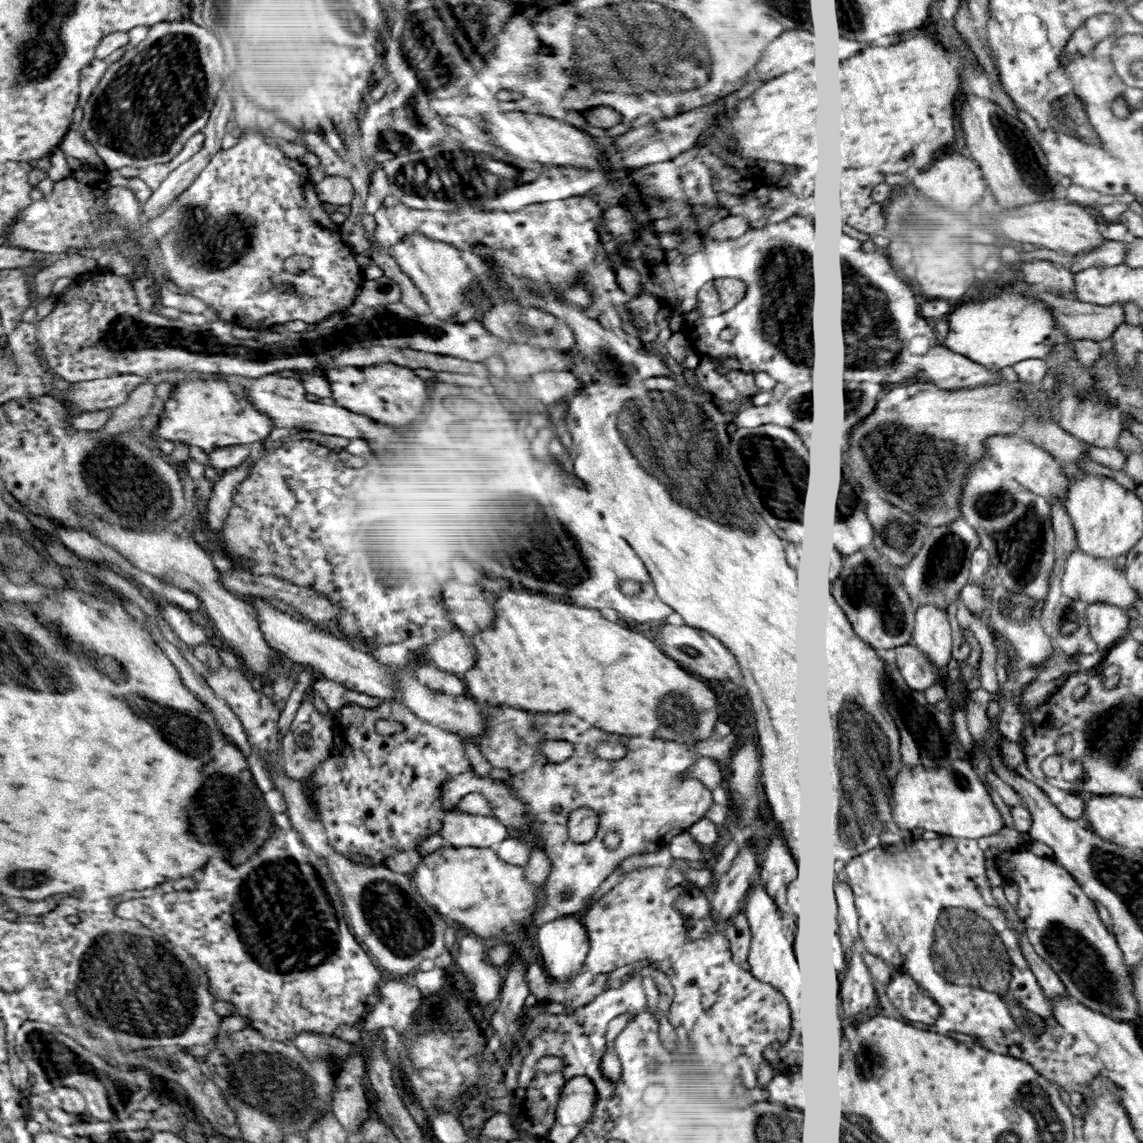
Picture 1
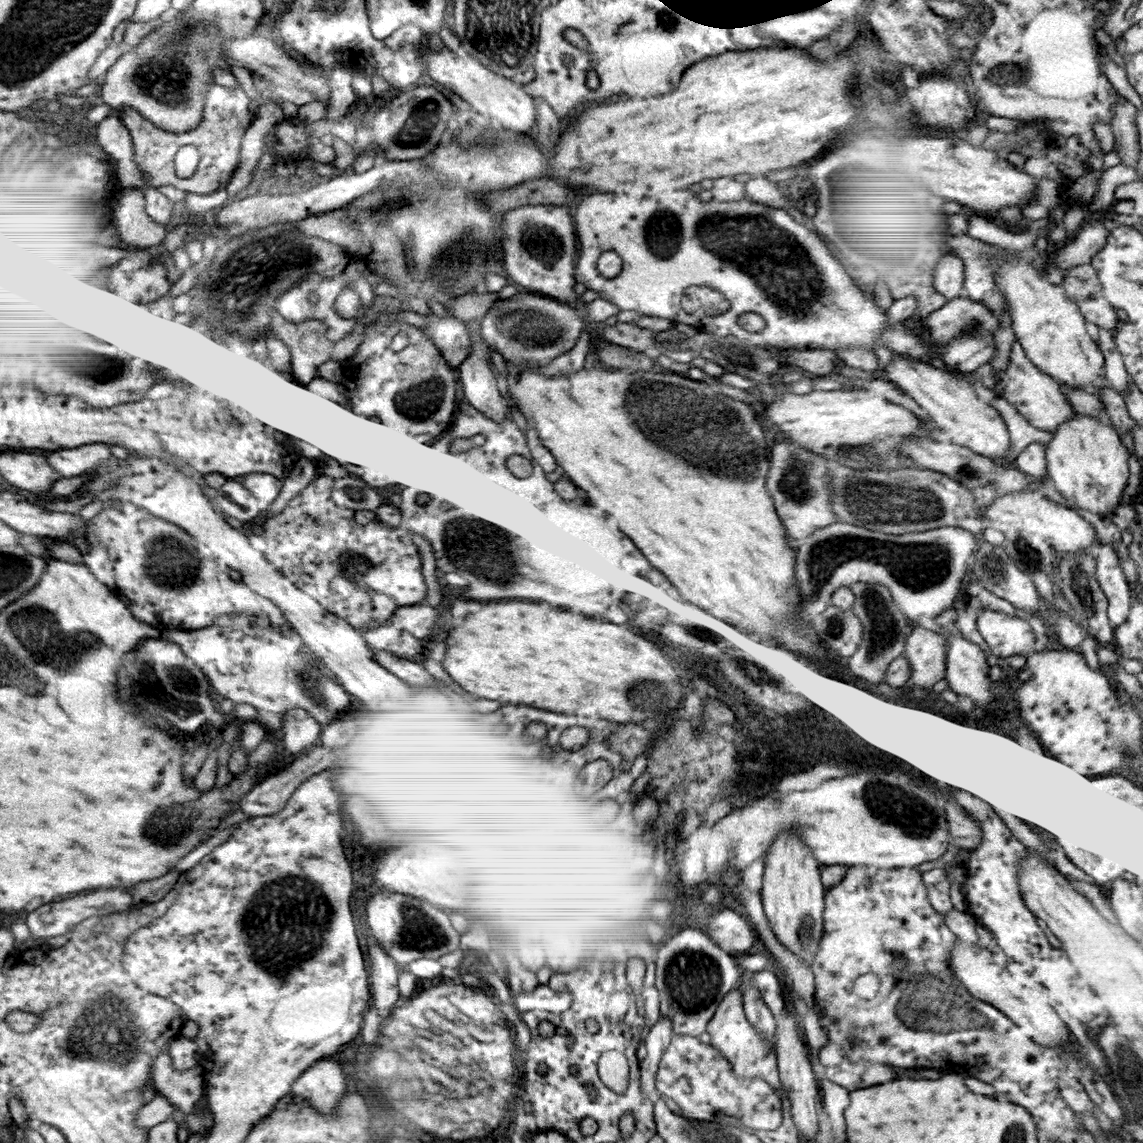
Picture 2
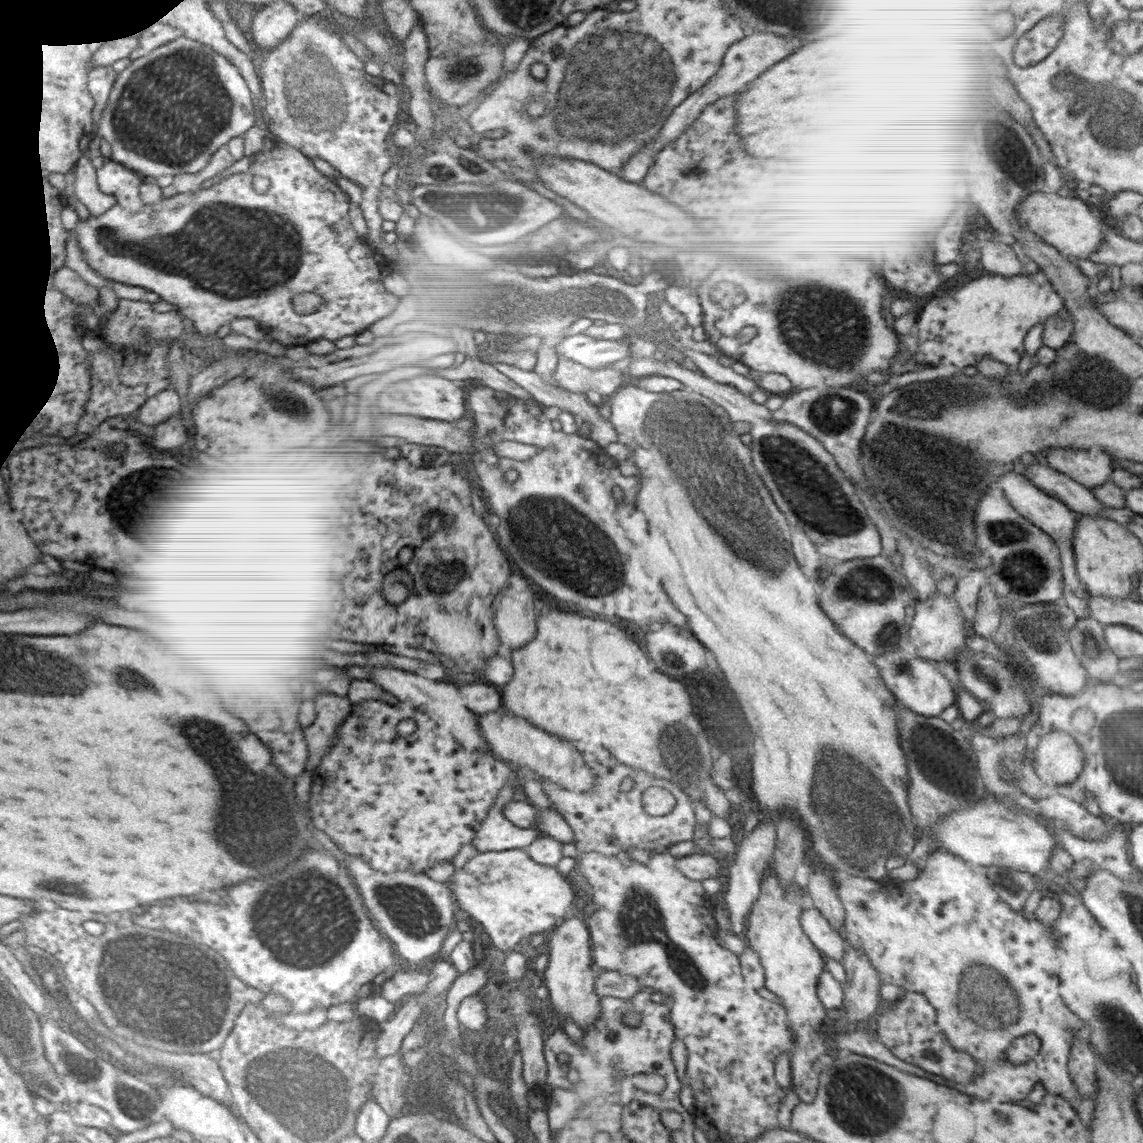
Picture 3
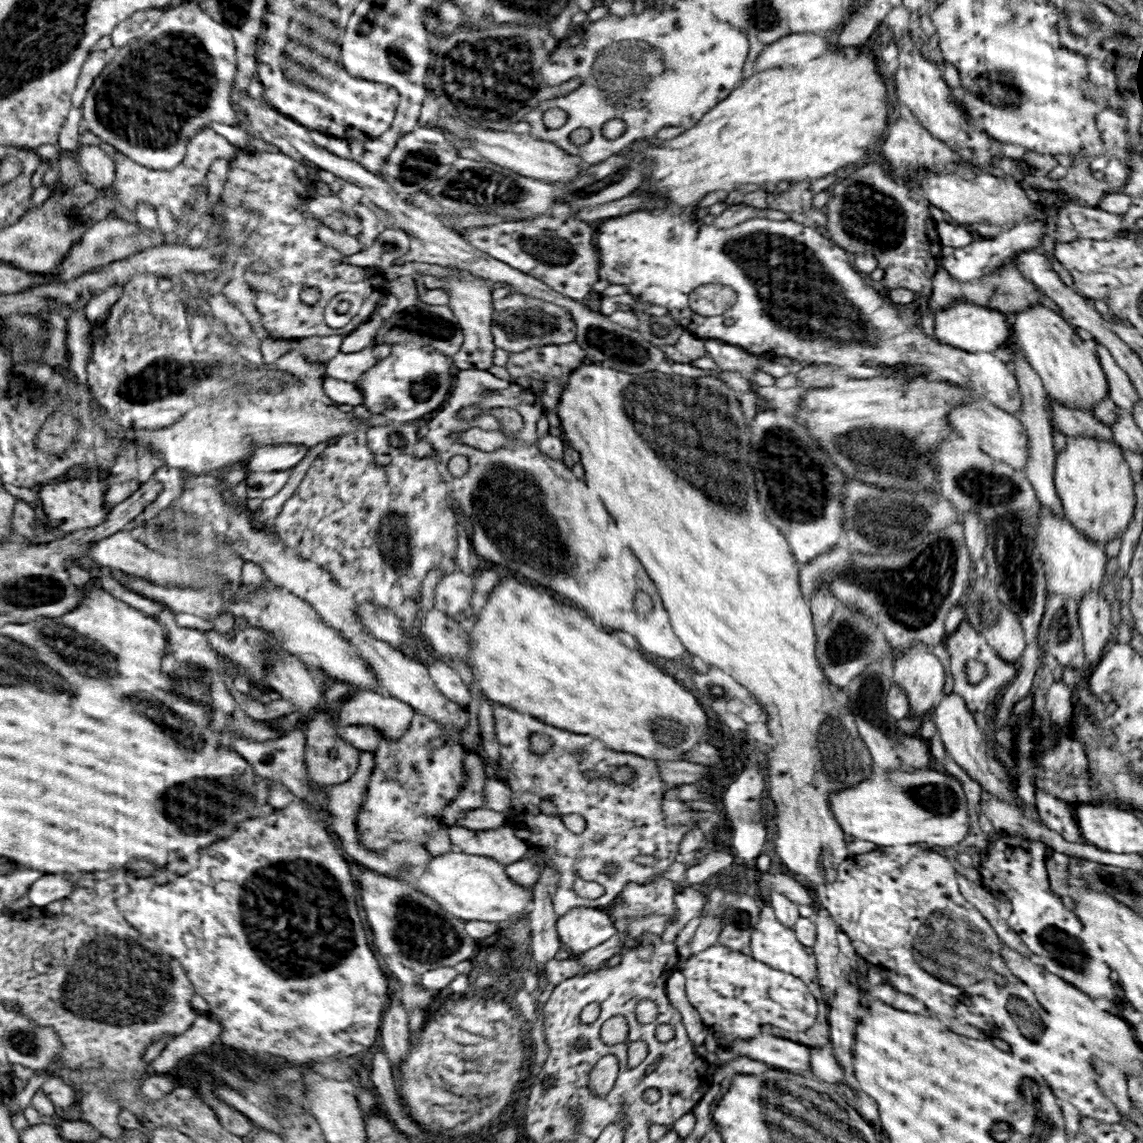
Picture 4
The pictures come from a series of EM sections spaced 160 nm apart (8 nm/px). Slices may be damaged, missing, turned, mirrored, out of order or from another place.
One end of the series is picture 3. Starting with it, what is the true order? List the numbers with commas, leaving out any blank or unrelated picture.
3, 1, 4, 2

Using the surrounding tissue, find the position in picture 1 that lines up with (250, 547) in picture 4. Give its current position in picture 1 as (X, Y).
(213, 520)

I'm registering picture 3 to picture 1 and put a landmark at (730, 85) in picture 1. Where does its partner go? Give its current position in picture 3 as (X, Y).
(689, 98)

